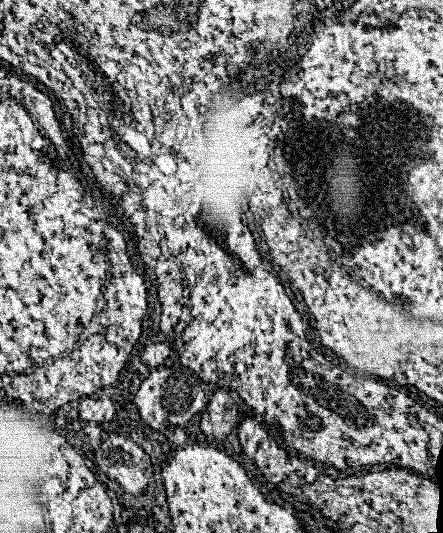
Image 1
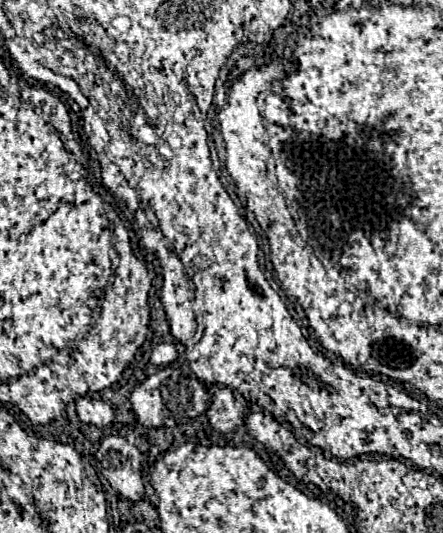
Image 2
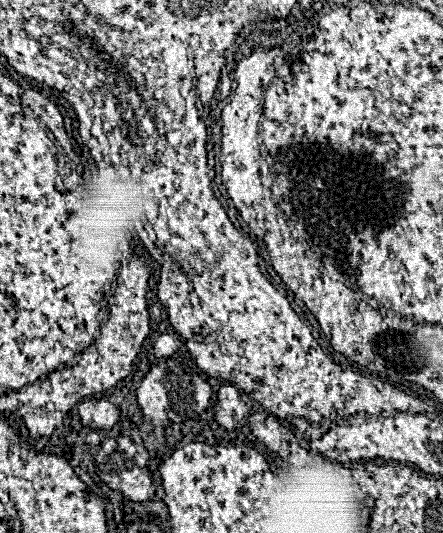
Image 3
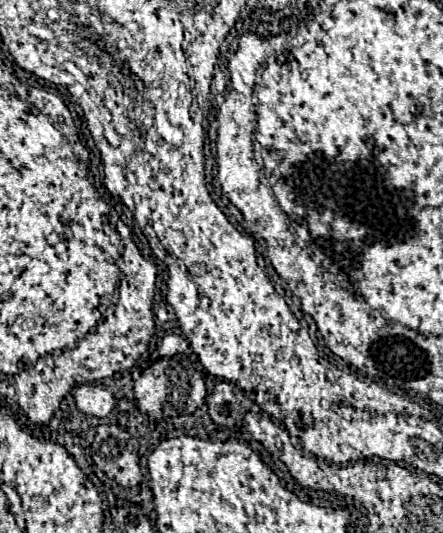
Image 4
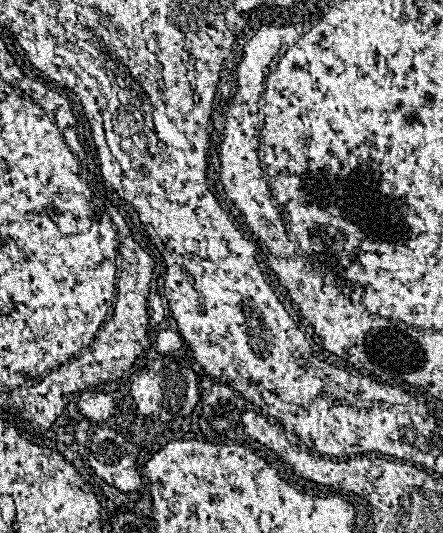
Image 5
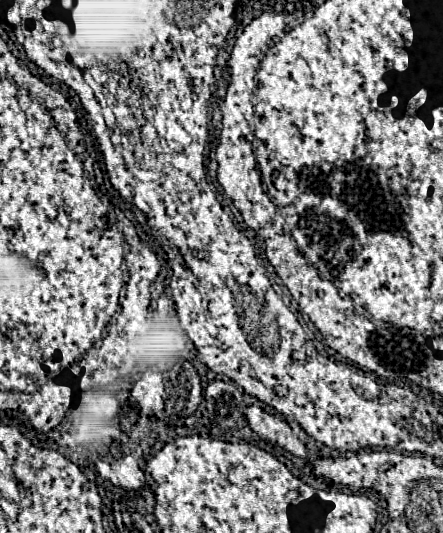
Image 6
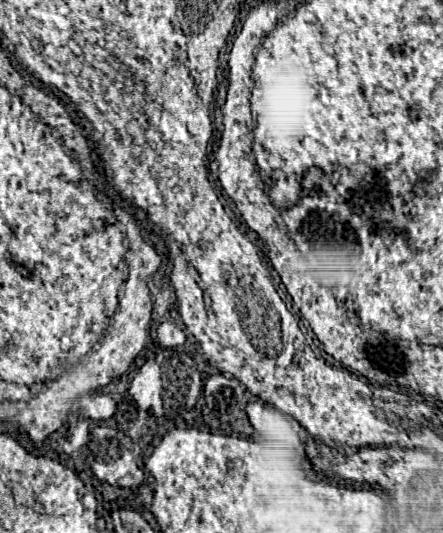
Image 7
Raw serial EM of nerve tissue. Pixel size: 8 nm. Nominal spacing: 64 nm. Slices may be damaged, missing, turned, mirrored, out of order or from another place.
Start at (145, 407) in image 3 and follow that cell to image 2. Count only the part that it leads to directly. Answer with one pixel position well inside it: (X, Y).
(149, 410)

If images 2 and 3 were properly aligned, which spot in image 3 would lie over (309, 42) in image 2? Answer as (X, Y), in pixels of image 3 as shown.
(311, 41)

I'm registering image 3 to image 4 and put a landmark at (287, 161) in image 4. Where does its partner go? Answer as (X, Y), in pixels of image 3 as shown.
(286, 159)

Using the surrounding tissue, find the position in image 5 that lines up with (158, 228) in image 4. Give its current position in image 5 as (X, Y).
(154, 221)

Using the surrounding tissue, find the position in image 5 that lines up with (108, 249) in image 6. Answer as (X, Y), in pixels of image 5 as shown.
(104, 243)

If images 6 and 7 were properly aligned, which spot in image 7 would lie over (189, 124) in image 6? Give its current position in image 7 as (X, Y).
(193, 127)

